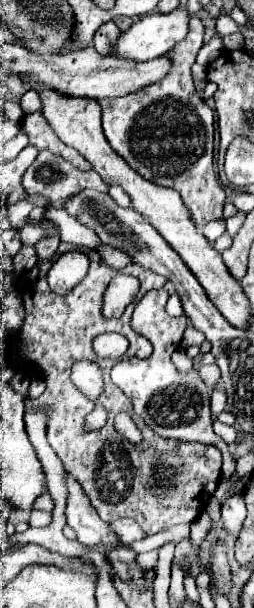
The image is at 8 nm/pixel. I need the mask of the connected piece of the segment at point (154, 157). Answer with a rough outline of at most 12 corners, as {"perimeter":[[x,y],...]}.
{"perimeter":[[204,24],[168,52],[164,80],[100,100],[110,146],[178,190],[198,228],[226,200],[214,112],[190,66]]}

